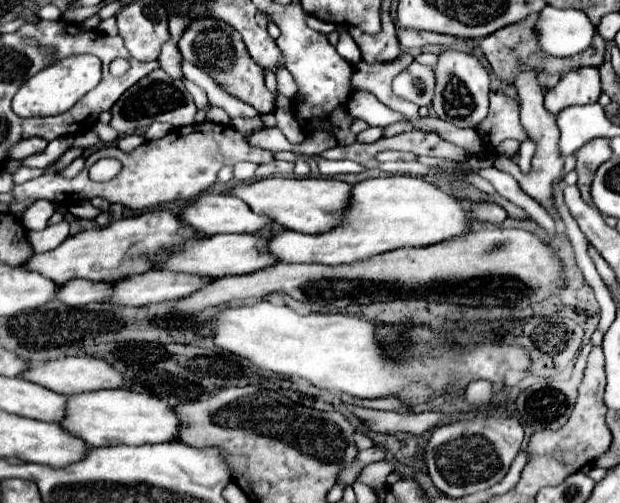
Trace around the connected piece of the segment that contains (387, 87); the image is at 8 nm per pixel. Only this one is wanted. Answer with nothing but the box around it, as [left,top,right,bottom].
[352,52,419,118]

